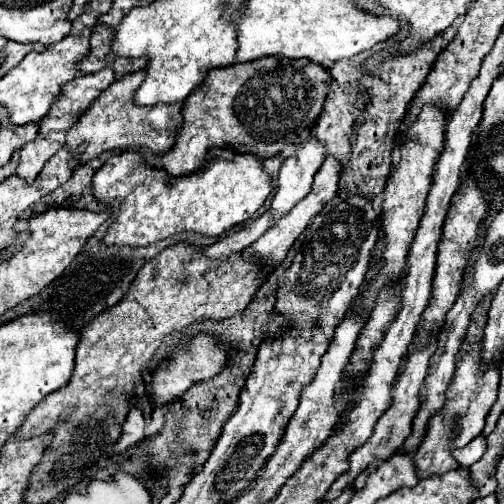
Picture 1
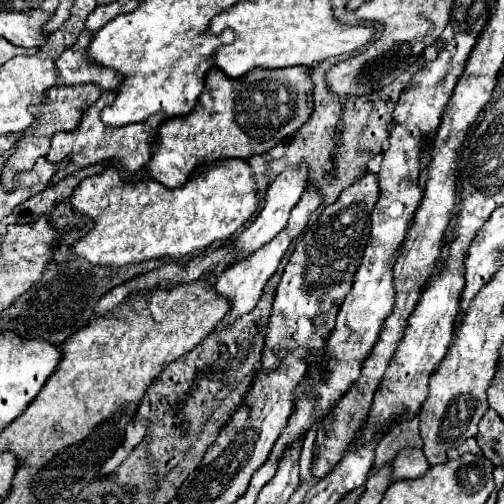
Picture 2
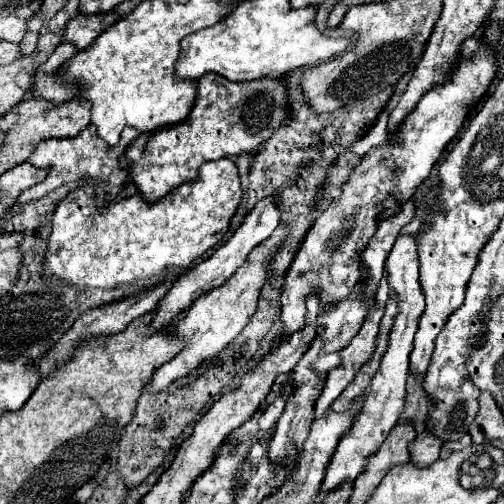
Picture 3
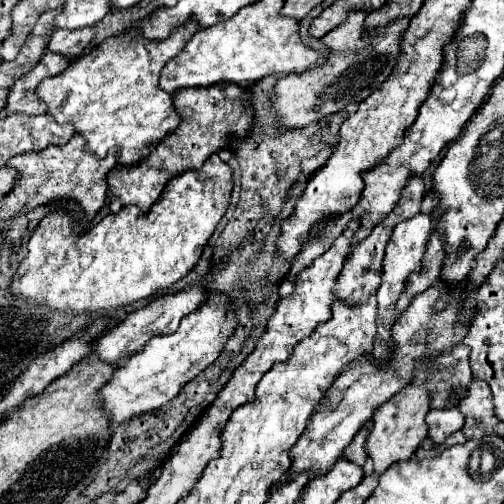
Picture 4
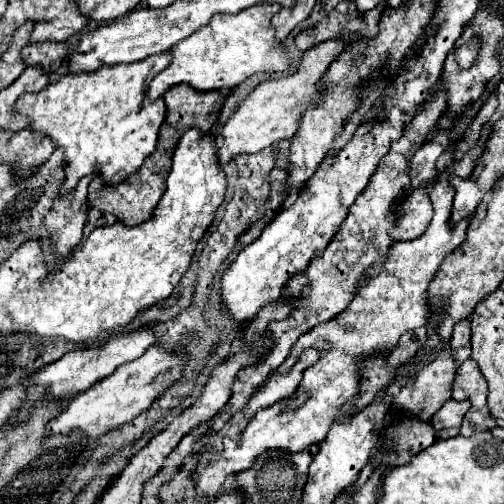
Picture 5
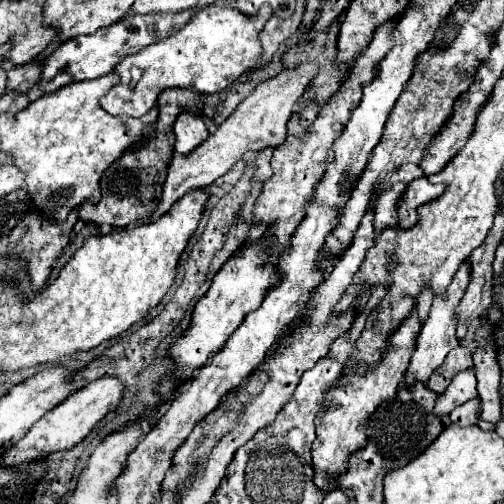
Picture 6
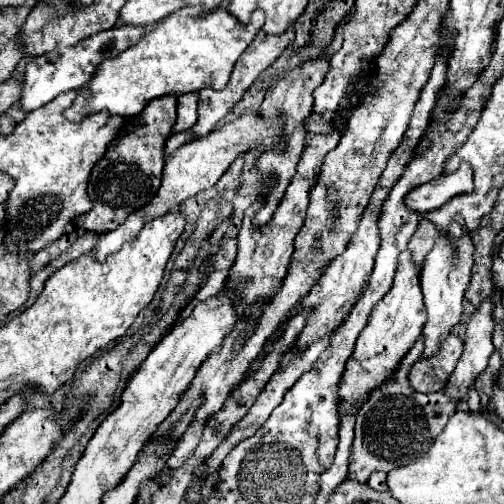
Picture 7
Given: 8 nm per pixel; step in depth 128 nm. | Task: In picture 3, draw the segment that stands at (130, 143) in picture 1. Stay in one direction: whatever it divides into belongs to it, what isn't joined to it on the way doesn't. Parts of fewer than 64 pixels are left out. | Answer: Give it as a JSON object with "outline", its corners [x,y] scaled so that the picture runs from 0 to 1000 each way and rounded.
{"outline":[[[175,246],[155,270],[147,274],[99,274],[99,278],[87,278],[75,286],[75,294],[63,302],[63,310],[56,313],[60,325],[75,329],[75,333],[87,333],[95,337],[91,353],[83,361],[75,361],[71,369],[48,377],[40,389],[36,389],[36,405],[52,405],[52,401],[63,401],[63,397],[75,397],[83,389],[91,389],[95,381],[127,369],[127,365],[139,365],[139,361],[155,361],[155,357],[167,357],[167,353],[202,353],[202,361],[210,365],[210,385],[218,393],[230,389],[230,377],[238,381],[242,377],[242,365],[250,365],[254,357],[254,345],[250,337],[238,333],[234,325],[234,313],[242,310],[242,302],[250,298],[250,290],[274,270],[274,262],[266,254],[250,254],[238,270],[238,282],[234,290],[210,290],[206,278],[194,274],[190,266],[190,254],[183,246]]]}

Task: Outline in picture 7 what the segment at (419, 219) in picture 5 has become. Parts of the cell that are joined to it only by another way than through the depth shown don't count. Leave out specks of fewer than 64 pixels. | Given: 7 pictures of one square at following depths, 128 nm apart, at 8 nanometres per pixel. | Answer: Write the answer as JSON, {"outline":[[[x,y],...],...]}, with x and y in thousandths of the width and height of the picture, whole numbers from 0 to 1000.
{"outline":[[[913,325],[905,341],[873,345],[865,357],[853,357],[849,365],[821,373],[806,389],[806,409],[821,413],[833,425],[845,425],[881,409],[901,389],[933,381],[937,381],[937,333],[929,333],[929,325]]]}

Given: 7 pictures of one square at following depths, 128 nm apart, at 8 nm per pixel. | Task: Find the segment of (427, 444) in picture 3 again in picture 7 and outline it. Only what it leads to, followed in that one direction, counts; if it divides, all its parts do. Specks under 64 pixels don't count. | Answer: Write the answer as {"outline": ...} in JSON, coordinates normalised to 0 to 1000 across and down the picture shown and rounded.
{"outline":[[[984,571],[972,579],[972,587],[960,591],[960,599],[952,599],[952,607],[925,639],[921,698],[889,758],[889,782],[901,790],[929,786],[929,762],[944,742],[952,742],[968,726],[968,710],[980,698],[980,683],[976,683],[980,587],[984,587]]]}

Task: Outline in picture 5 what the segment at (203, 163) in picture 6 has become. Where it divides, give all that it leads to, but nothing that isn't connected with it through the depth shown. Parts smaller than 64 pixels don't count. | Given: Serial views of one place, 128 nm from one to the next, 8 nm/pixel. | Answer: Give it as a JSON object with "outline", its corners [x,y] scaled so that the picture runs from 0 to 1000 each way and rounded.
{"outline":[[[651,79],[631,91],[623,91],[615,103],[603,103],[595,135],[575,147],[548,159],[516,163],[472,210],[472,218],[456,230],[456,238],[444,246],[433,278],[433,321],[437,329],[452,325],[472,306],[508,306],[520,294],[532,294],[556,278],[575,278],[591,254],[595,226],[615,206],[619,190],[627,190],[627,163],[643,151],[655,123],[675,111],[675,103],[687,95],[675,79]]]}

